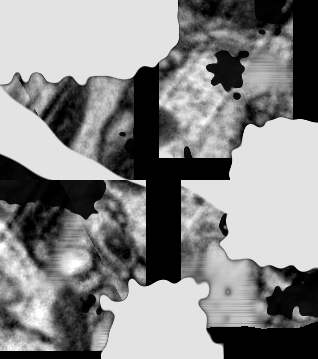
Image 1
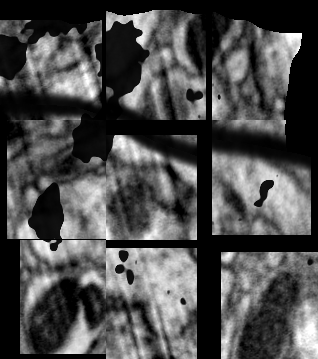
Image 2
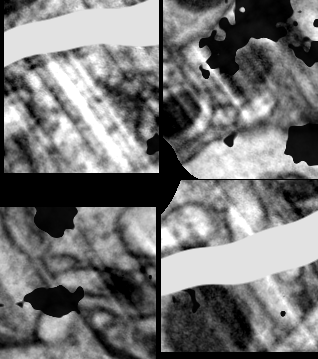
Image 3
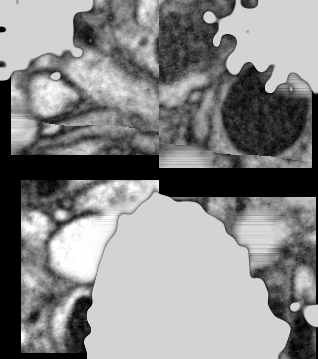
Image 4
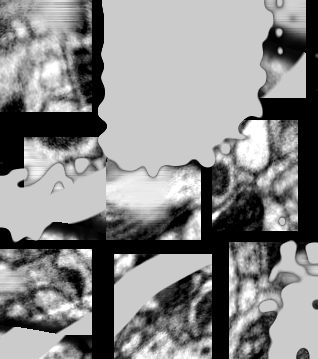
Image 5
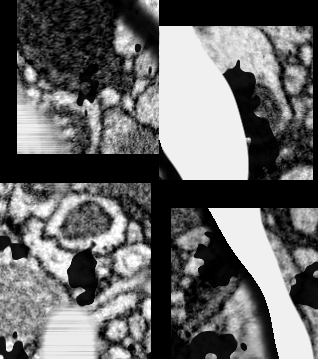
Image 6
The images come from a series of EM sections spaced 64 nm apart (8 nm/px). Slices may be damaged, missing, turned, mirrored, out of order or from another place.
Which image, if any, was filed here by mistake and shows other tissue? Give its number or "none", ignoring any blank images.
6

